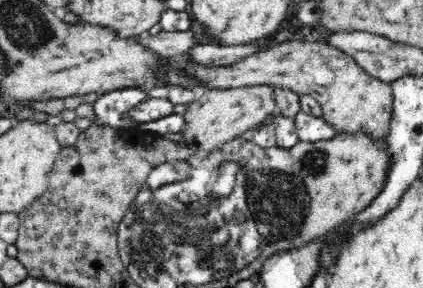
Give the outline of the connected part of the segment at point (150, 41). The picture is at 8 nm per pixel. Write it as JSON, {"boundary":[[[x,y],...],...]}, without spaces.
{"boundary":[[[193,28],[184,32],[166,32],[160,31],[161,33],[156,36],[150,36],[144,32],[140,34],[136,39],[148,48],[152,48],[154,52],[174,60],[182,60],[184,53],[188,53],[190,49],[194,47],[204,46],[204,41],[196,39],[194,34],[197,33],[197,29]]]}

